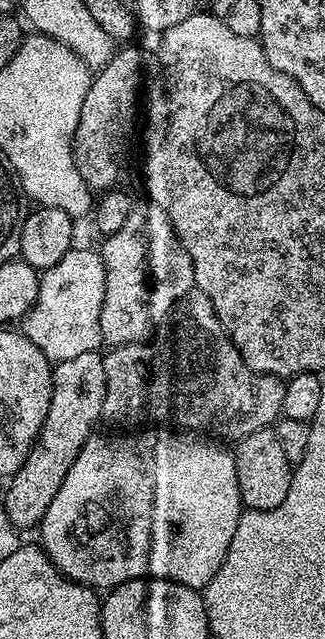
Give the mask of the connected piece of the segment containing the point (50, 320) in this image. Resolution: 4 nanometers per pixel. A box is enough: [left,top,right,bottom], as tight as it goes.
[21,249,105,364]

